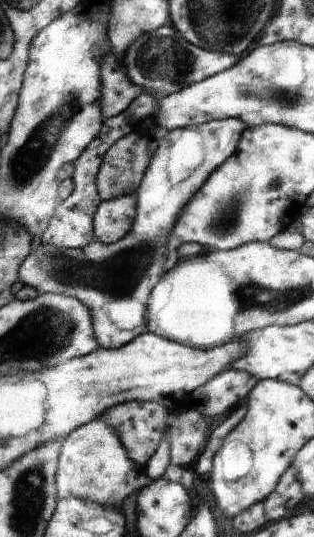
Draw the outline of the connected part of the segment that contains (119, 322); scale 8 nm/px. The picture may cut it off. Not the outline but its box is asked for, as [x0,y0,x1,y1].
[19,119,247,349]

